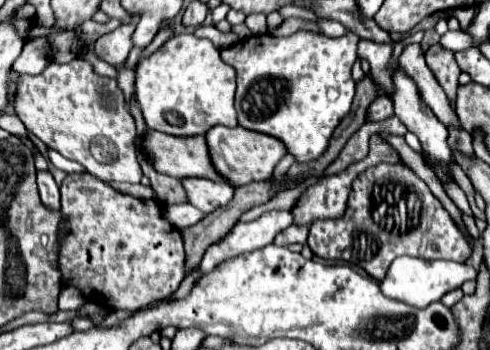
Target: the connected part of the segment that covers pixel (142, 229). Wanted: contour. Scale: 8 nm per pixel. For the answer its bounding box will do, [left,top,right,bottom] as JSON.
[60,173,184,311]

